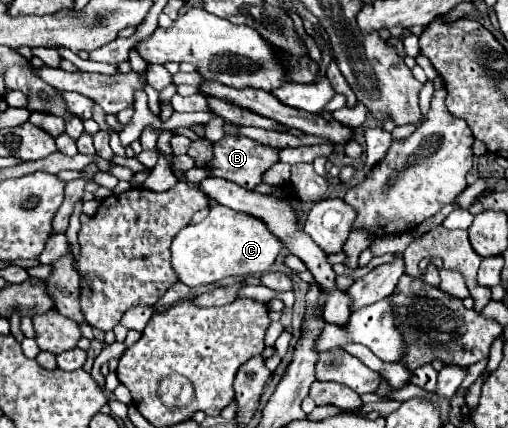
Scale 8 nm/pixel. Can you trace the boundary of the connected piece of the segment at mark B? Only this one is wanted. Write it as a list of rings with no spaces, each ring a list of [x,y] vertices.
[[[224,136],[214,144],[214,158],[210,162],[212,176],[236,182],[252,190],[260,176],[278,162],[278,150],[262,146],[250,138]]]

